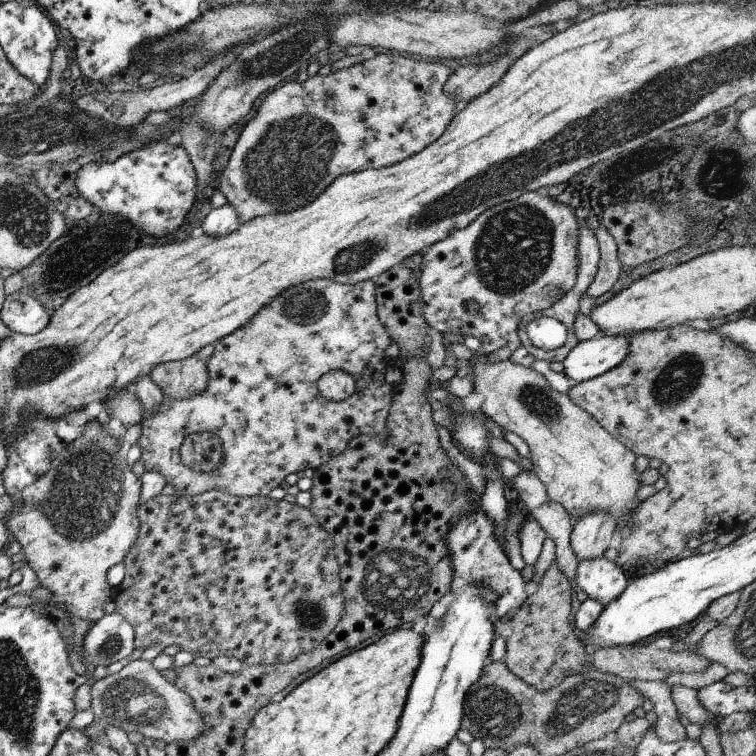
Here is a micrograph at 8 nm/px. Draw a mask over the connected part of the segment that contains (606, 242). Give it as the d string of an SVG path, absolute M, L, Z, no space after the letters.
M602 224L595 229L594 235L599 251L598 267L591 284L584 292L591 300L599 298L601 294L605 294L615 284L620 266L615 240L613 240Z

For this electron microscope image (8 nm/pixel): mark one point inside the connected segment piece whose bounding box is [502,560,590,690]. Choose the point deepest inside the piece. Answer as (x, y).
(543, 649)

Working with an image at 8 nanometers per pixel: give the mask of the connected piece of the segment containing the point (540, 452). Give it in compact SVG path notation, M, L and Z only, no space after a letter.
M481 353L477 362L471 364L473 390L483 396L480 410L484 416L493 420L505 431L517 434L529 450L531 470L544 486L547 498L563 507L567 516L574 522L589 512L601 510L615 520L615 526L627 524L641 501L635 499L639 484L639 473L634 469L635 454L617 442L597 421L582 408L573 404L569 397L551 389L543 375L526 366L513 364L511 360L489 362L487 355Z

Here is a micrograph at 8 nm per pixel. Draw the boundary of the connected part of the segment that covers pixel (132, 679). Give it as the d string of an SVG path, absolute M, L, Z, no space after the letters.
M150 660L129 661L117 673L95 680L89 694L91 712L95 719L103 720L105 727L114 726L126 733L138 732L143 738L161 740L165 744L193 742L205 730L205 722L191 698L174 684L169 684L153 669Z

